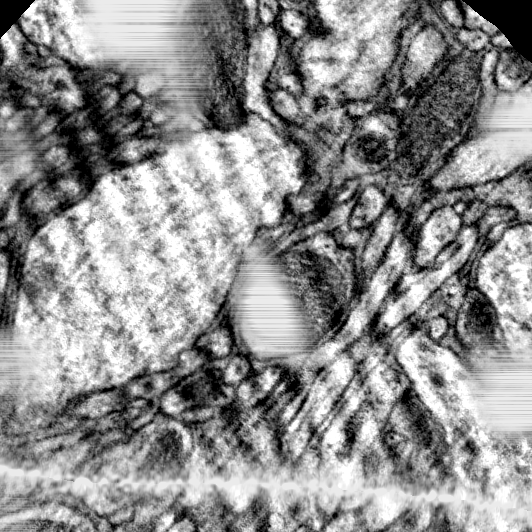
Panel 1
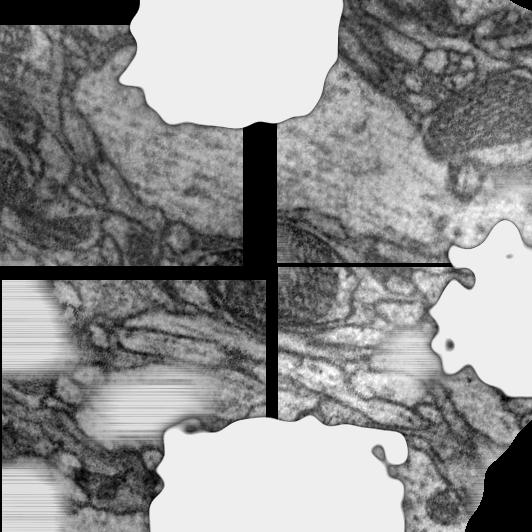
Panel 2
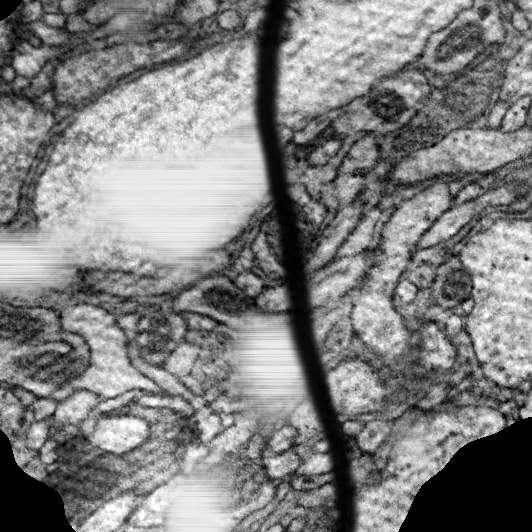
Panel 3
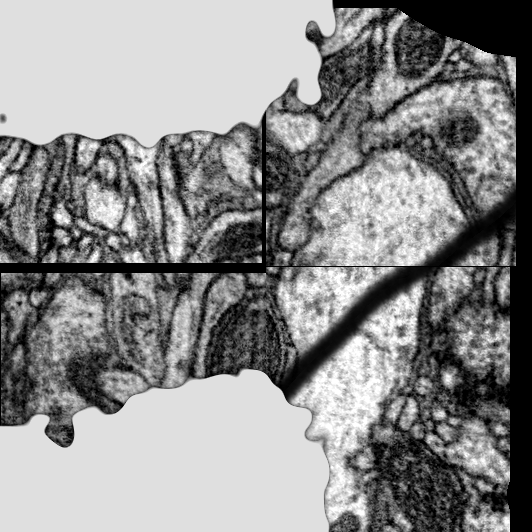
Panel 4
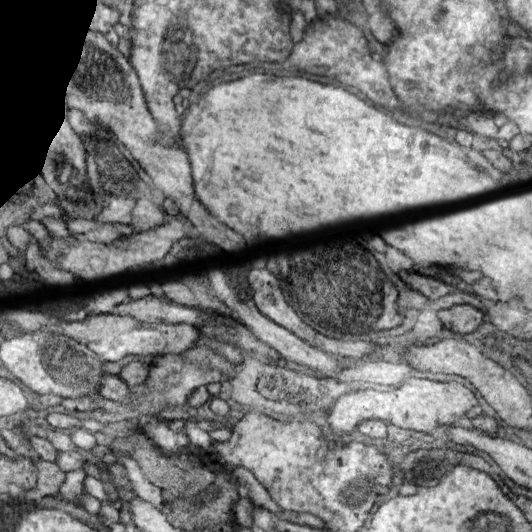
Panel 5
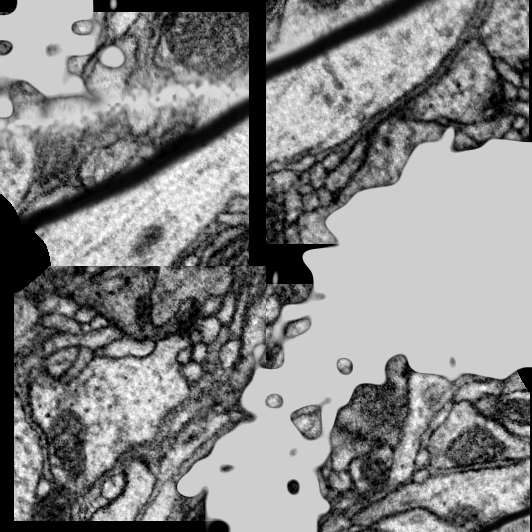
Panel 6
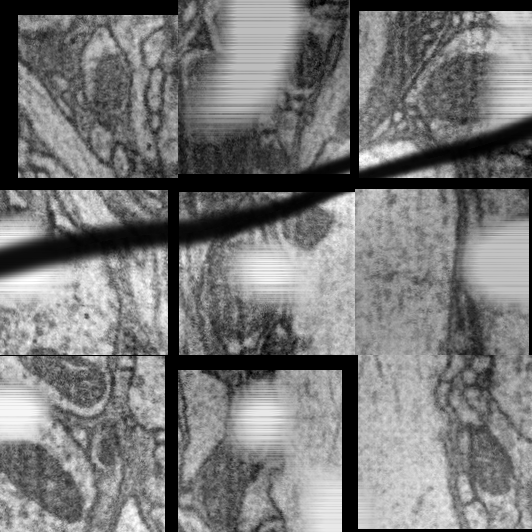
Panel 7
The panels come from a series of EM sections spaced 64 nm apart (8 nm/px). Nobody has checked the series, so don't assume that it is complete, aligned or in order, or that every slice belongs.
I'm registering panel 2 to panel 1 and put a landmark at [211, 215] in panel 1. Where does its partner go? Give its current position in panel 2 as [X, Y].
[335, 164]

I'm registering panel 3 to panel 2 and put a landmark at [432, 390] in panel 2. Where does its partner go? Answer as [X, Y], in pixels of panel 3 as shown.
[450, 178]

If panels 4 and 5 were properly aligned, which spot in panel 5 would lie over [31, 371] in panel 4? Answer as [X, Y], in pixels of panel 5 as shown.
[310, 508]

